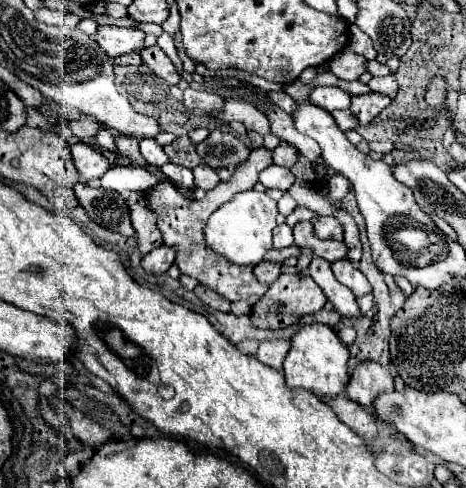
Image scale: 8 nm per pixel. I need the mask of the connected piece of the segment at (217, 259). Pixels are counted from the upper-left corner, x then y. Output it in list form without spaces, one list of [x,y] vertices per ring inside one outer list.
[[[266,147],[260,149],[252,149],[250,157],[244,163],[238,163],[232,171],[232,177],[228,181],[218,183],[216,189],[204,193],[204,197],[188,197],[182,195],[170,181],[168,177],[162,173],[160,167],[152,167],[152,165],[144,165],[144,169],[158,177],[158,185],[148,187],[144,191],[140,191],[140,195],[144,197],[144,201],[148,203],[148,207],[156,213],[156,225],[160,227],[162,239],[166,247],[172,247],[176,251],[176,261],[174,265],[180,269],[182,275],[190,275],[194,277],[198,283],[210,287],[212,291],[216,291],[218,295],[224,295],[228,301],[244,301],[248,305],[254,305],[264,293],[266,293],[266,285],[260,285],[256,281],[256,277],[252,275],[252,267],[250,265],[234,265],[228,259],[224,259],[222,255],[216,255],[214,251],[208,251],[206,243],[204,243],[204,225],[206,219],[212,211],[216,211],[216,207],[224,205],[228,199],[232,199],[236,193],[248,191],[258,183],[258,173],[262,169],[266,169],[268,165],[272,165],[272,151],[268,151]]]

